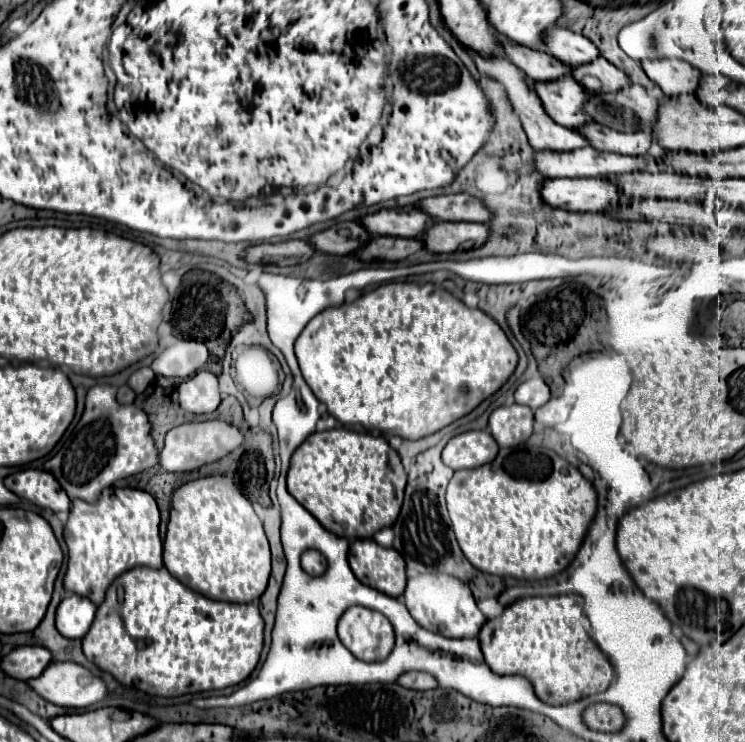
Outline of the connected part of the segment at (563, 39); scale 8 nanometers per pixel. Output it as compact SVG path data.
M548 28L542 34L542 46L546 48L546 54L554 56L562 64L578 66L586 64L600 56L598 48L590 40L586 40L582 34L570 32L566 28Z

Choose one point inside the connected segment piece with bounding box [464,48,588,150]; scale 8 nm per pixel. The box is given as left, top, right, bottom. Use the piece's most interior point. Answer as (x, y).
(543, 134)

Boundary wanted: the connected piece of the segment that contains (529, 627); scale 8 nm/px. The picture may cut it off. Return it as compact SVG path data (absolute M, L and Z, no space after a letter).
M578 594L520 598L502 616L488 620L478 638L492 672L528 678L546 704L570 704L604 692L614 678L606 654L588 638Z

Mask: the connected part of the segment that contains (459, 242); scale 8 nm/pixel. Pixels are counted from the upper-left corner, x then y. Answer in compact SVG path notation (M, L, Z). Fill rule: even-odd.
M434 222L420 236L424 248L430 252L460 252L484 244L488 224L478 222Z

